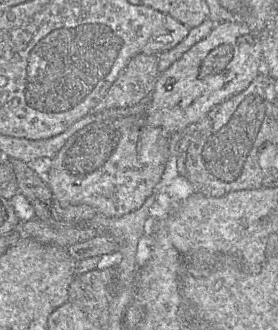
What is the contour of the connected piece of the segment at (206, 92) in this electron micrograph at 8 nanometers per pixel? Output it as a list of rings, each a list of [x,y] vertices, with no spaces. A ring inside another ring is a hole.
[[[233,22],[216,24],[206,38],[160,73],[143,121],[147,126],[160,127],[169,136],[179,134],[201,121],[216,105],[247,89],[262,68],[261,43],[247,25]]]

